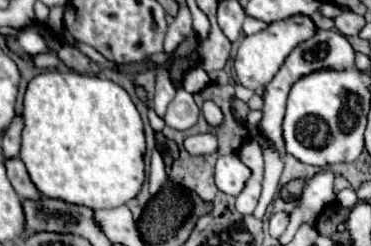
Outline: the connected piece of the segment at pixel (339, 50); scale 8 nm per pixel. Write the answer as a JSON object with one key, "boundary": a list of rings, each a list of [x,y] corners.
{"boundary":[[[317,31],[311,39],[303,41],[297,49],[293,49],[293,53],[289,53],[289,57],[285,59],[285,63],[281,65],[281,69],[277,71],[277,75],[273,77],[273,81],[267,85],[267,91],[263,95],[265,99],[265,107],[263,107],[263,121],[261,121],[261,129],[265,131],[265,135],[269,139],[273,139],[273,143],[277,145],[277,149],[283,149],[283,141],[281,141],[281,121],[283,121],[283,111],[285,111],[285,99],[287,99],[287,93],[291,89],[291,85],[311,73],[311,71],[317,71],[317,69],[323,69],[323,67],[335,67],[335,69],[343,69],[343,67],[353,67],[355,65],[355,57],[353,57],[353,47],[351,43],[347,41],[345,35],[337,33],[337,31]]]}

